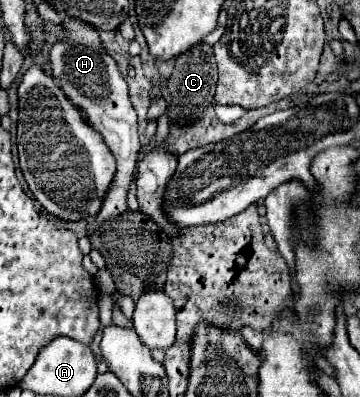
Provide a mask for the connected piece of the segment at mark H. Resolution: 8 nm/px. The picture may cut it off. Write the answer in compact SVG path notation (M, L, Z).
M64 17L62 19L62 35L60 41L56 41L50 49L50 67L52 77L56 85L66 93L66 97L84 111L90 125L104 137L108 149L116 157L116 177L112 181L112 189L108 191L102 211L98 213L94 221L87 224L88 232L97 229L108 217L115 217L124 213L126 207L126 195L128 195L128 183L136 169L136 153L140 149L140 137L136 129L136 111L130 103L128 95L128 83L122 77L118 63L108 55L106 47L102 45L102 39L94 25L88 25L86 21Z

